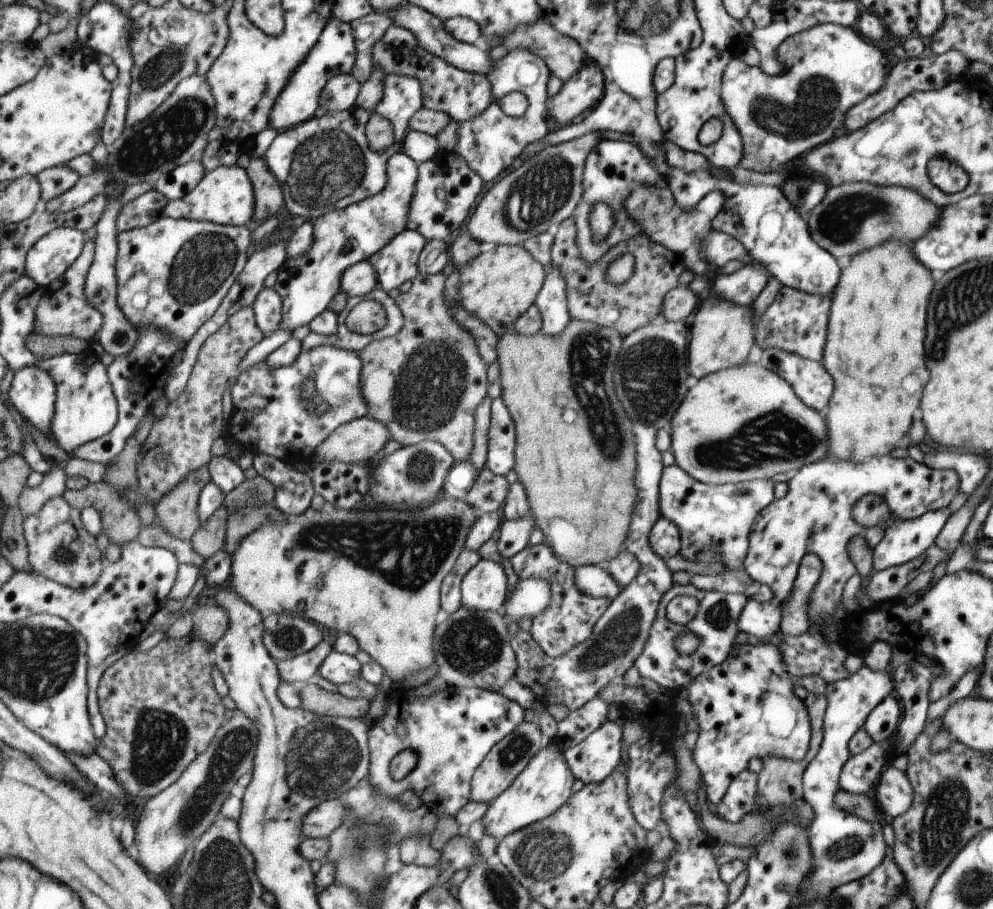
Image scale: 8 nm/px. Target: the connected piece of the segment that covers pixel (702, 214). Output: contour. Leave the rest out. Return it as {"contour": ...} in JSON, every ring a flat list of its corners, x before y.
{"contour":[[667,184,665,188,651,188,651,186,631,188,631,193,625,198,623,206,630,221,637,222,641,232,648,239,679,254,683,262,683,270,689,271,692,276,697,276,697,274,708,274,711,270,710,265,699,256,699,250,703,250,703,238,707,238,707,234,713,232,711,221,723,208,723,202,725,198,721,191,707,192,707,196,703,197,693,210,685,212,675,204,673,194]]}

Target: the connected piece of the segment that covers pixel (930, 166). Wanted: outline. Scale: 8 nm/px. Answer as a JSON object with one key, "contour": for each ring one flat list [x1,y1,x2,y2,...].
{"contour":[[933,158,931,162,927,162,927,171,930,181,939,187,939,190,947,193,959,192,965,189,967,184,967,174,964,169,951,160]]}

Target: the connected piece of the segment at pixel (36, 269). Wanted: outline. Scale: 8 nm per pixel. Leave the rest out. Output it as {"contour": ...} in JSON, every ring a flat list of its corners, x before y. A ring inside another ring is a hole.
{"contour":[[54,229,28,252,26,274,39,286,47,288,76,263,88,244,86,235,79,229]]}

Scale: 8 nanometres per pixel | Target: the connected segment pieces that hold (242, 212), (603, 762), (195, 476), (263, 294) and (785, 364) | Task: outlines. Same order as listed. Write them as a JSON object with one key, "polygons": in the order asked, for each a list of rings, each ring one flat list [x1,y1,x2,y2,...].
{"polygons":[[[222,166,208,171,197,188,183,198,169,201,164,214,167,217,211,221,223,225,245,226,253,224,255,216,255,188,246,168]],[[607,719,579,744,565,749,565,755,570,771,584,785,605,780,621,760,621,726]],[[210,465,191,472,171,494,167,494,155,507,159,524,179,540,190,541,201,528,198,512,199,498,203,488,212,481]],[[264,288,256,298,253,306,259,328,265,333,274,333,283,320,282,296,274,288]],[[765,348,761,351,759,364,790,383,791,390,808,407,820,412,827,408,834,379,821,362,777,348]]]}

